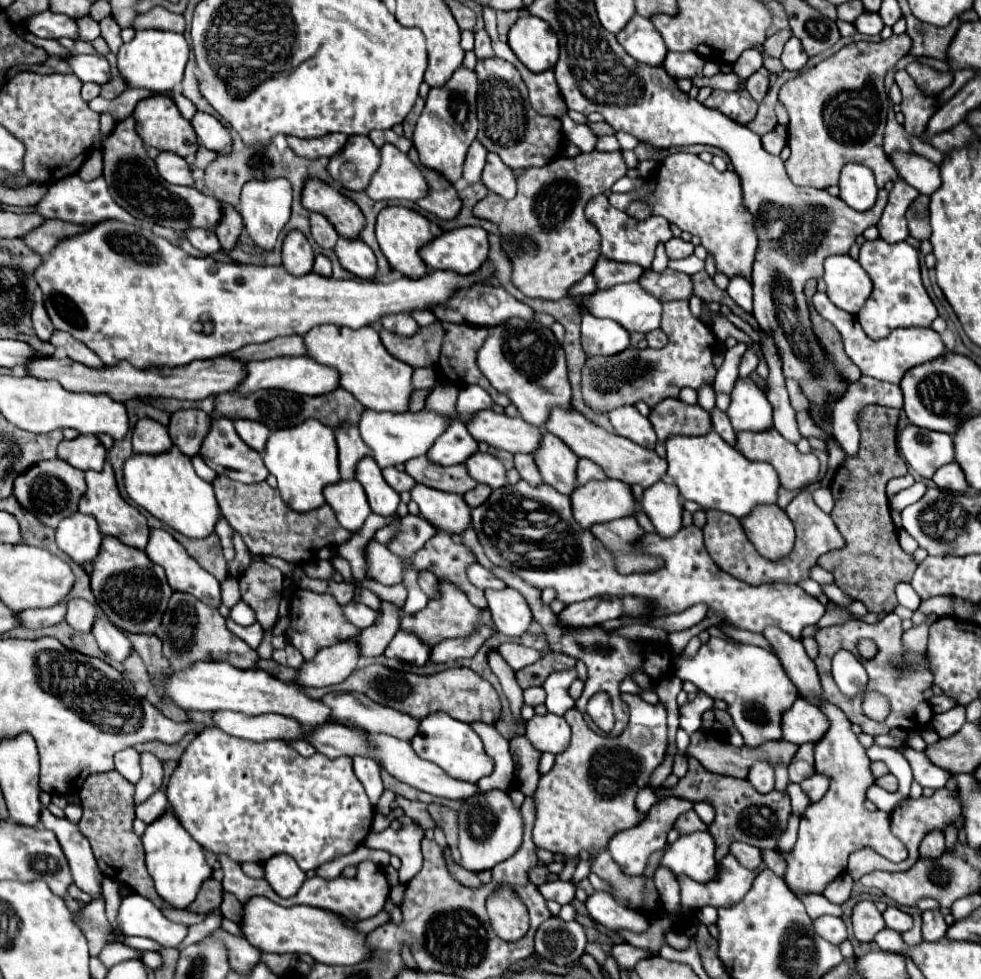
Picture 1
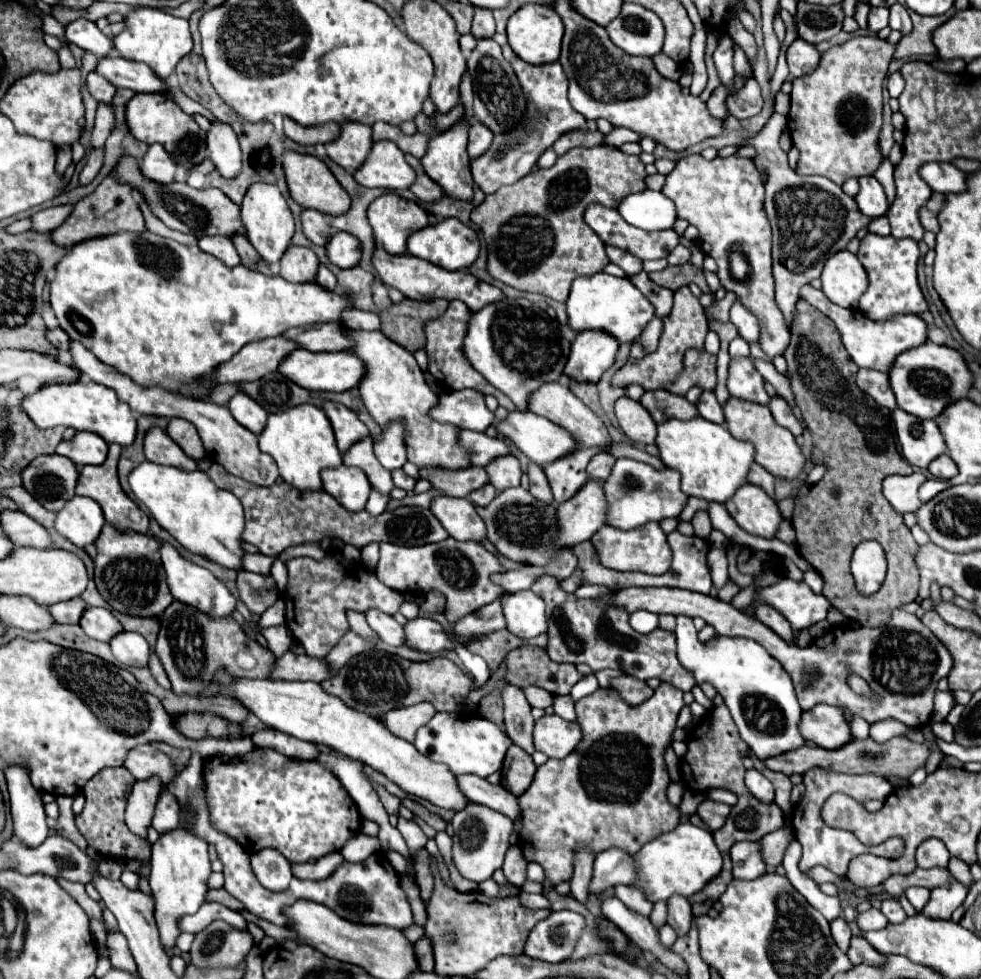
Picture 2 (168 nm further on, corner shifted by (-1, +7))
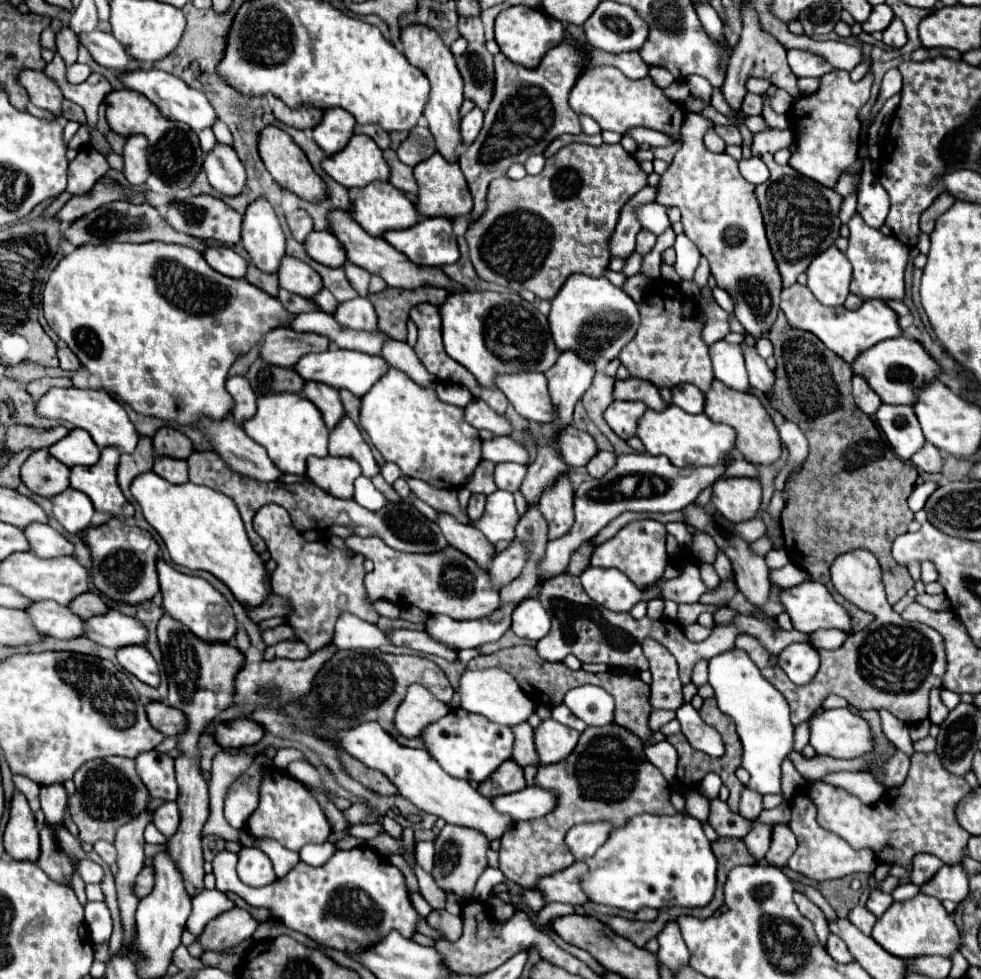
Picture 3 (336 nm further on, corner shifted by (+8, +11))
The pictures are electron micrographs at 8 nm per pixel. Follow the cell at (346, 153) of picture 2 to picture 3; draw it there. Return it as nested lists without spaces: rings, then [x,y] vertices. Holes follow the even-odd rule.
[[[330,109],[324,113],[322,123],[318,123],[318,127],[314,127],[312,135],[314,135],[314,141],[318,143],[318,147],[326,155],[336,155],[348,145],[350,137],[354,135],[354,125],[356,125],[356,121],[352,119],[352,115],[348,111]]]

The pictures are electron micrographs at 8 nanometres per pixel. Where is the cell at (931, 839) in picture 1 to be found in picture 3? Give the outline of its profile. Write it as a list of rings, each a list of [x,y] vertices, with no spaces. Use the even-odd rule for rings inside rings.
[[[918,853],[912,859],[912,883],[922,885],[926,883],[926,879],[930,879],[934,875],[934,871],[938,871],[942,867],[942,861],[930,853]]]

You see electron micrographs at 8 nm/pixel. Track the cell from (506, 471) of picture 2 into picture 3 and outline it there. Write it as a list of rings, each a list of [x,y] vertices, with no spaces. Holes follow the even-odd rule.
[[[498,463],[494,469],[494,481],[498,489],[516,491],[526,475],[526,467],[520,463]]]

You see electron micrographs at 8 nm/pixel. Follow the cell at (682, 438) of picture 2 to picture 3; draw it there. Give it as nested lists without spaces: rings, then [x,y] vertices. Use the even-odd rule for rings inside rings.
[[[668,405],[662,413],[648,409],[640,419],[638,437],[650,455],[666,455],[676,467],[716,467],[736,447],[736,431],[732,427],[714,423],[704,413],[690,415],[676,405]]]

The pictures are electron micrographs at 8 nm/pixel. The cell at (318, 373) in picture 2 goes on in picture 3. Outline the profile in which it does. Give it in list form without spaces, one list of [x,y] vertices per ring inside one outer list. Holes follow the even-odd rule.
[[[328,349],[324,353],[308,353],[300,357],[300,361],[294,365],[294,371],[304,381],[318,381],[334,389],[348,389],[350,393],[360,397],[376,383],[378,377],[382,377],[382,371],[386,371],[386,367],[388,363],[384,357],[374,357],[360,351],[350,351],[350,349]]]

